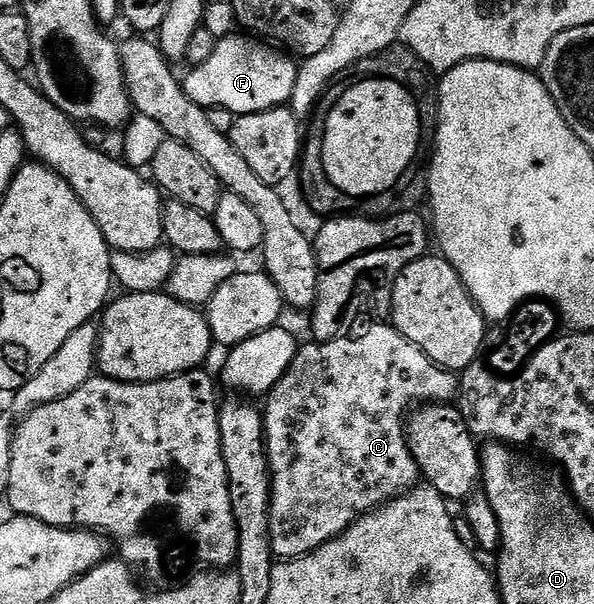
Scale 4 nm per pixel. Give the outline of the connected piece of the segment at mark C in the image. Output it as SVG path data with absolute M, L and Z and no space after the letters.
M375 320L370 324L372 326L365 327L360 334L355 334L352 338L340 336L332 342L311 340L308 341L308 346L300 345L285 376L281 376L271 393L266 395L267 410L265 406L262 411L263 433L267 443L267 462L271 465L271 550L276 559L303 558L309 552L321 548L326 542L332 542L339 534L344 534L364 514L370 514L378 510L384 502L391 502L414 490L421 475L407 443L405 419L409 411L420 404L447 404L459 393L459 378L452 371L445 370L433 360L429 360L429 356L425 356L421 348L417 348L412 342L405 340L405 336L398 334L394 325L383 320Z

